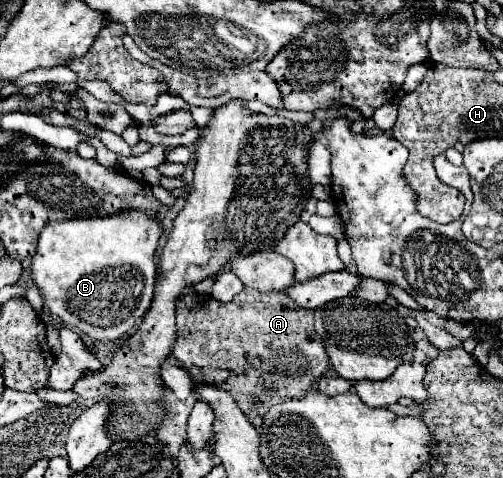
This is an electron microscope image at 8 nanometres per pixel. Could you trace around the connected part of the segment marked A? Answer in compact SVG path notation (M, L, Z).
M245 288L229 304L217 304L209 294L189 292L177 304L177 344L173 356L191 374L195 382L209 382L229 394L261 396L265 384L279 392L281 398L301 398L329 370L331 362L323 348L321 336L313 328L313 310L301 308L287 294L259 294Z

